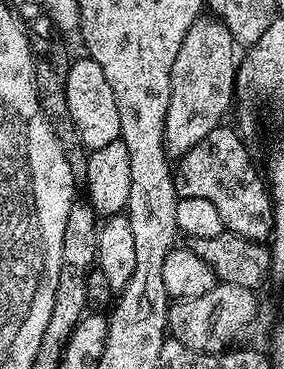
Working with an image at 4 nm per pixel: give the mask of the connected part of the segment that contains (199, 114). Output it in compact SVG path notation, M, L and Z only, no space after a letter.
M198 18L187 30L187 38L183 38L183 46L179 46L179 54L175 54L175 66L171 66L171 102L167 102L167 118L165 119L165 153L171 158L186 156L193 146L203 142L211 130L222 127L225 115L235 104L237 87L238 53L233 53L235 41L227 26L216 18Z

